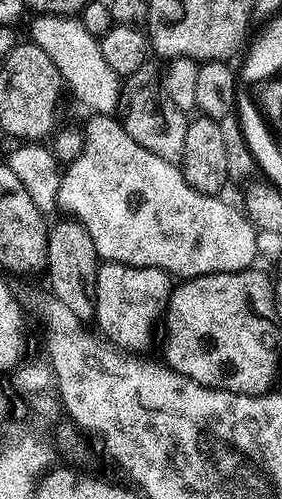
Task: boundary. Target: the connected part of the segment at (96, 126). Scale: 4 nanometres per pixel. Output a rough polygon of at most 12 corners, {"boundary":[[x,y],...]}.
{"boundary":[[117,117],[84,122],[57,205],[102,262],[255,265],[259,231]]}

